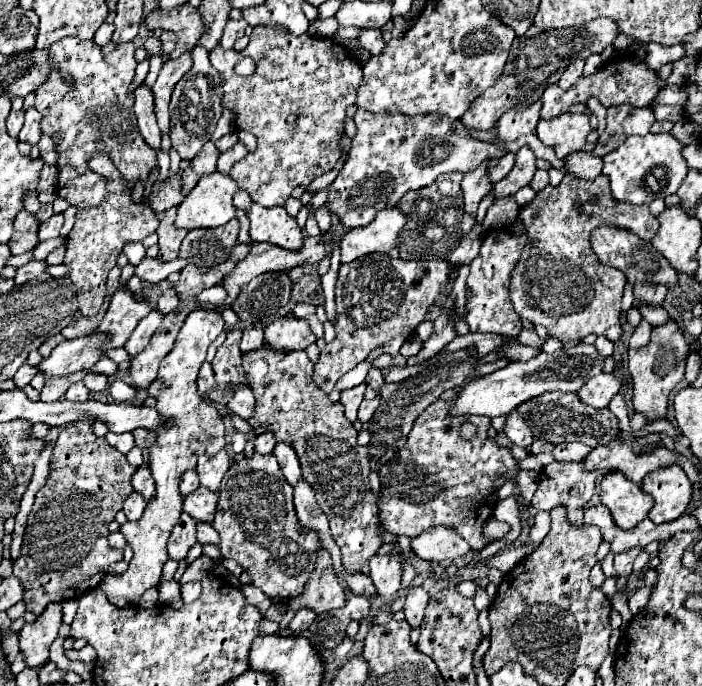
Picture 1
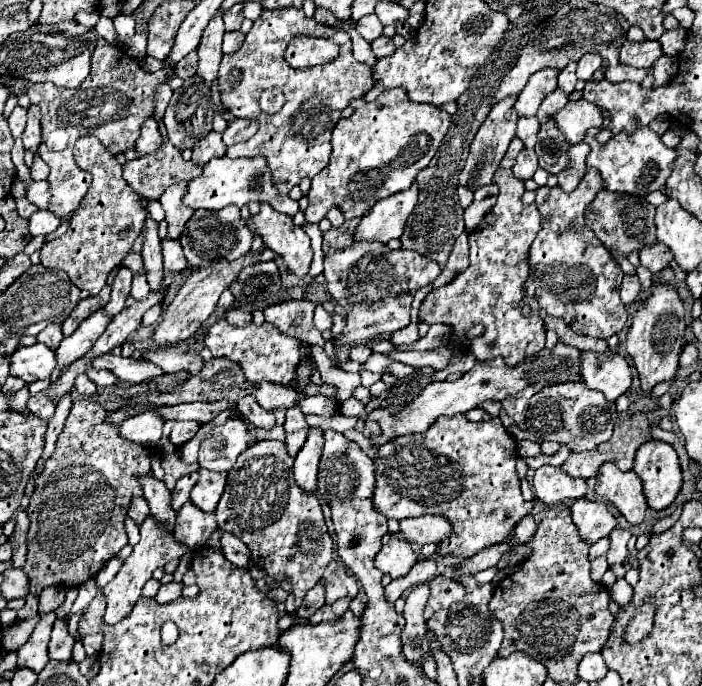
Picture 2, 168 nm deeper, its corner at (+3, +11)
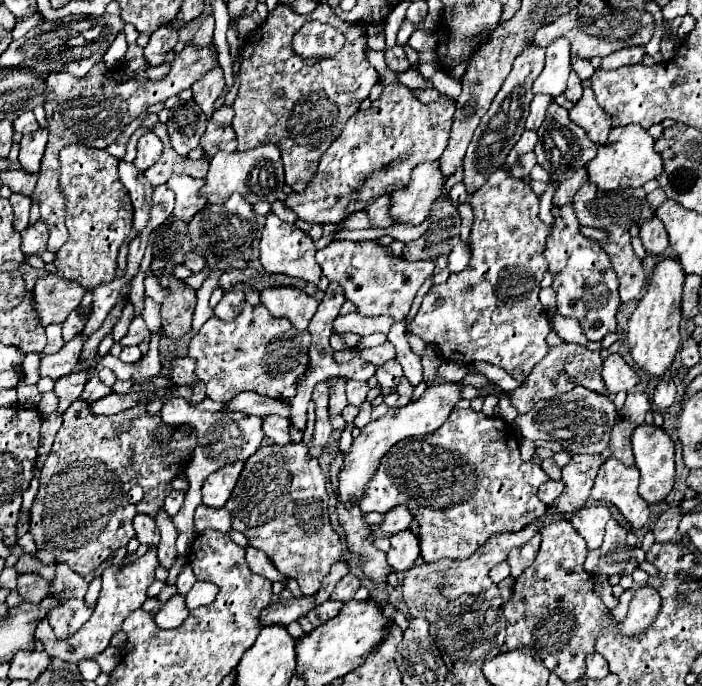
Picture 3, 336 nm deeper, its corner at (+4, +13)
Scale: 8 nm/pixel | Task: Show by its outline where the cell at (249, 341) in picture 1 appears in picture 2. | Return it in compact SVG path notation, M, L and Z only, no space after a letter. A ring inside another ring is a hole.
M231 308L231 310L225 314L225 320L227 320L229 324L233 324L233 326L243 328L245 324L251 322L251 314L249 314L249 312L243 312L243 310L239 310L239 308Z

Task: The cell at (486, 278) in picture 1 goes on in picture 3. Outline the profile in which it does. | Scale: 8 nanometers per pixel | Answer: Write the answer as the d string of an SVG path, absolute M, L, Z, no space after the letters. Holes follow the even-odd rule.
M506 166L494 170L470 204L474 208L470 266L464 276L450 276L444 284L430 288L408 330L424 342L438 344L446 360L490 362L522 382L550 350L546 344L550 322L538 300L540 282L548 270L542 250L550 226L538 218L538 196L528 182L510 176ZM466 286L472 290L464 292ZM438 296L446 298L442 306L434 306Z

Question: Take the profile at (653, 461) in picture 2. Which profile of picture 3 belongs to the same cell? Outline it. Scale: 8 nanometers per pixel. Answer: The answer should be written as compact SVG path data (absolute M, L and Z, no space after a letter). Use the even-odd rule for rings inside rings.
M642 424L634 430L632 434L632 450L634 450L634 458L636 458L636 468L640 470L640 496L648 502L662 502L676 480L676 472L674 472L674 442L672 438L664 432L664 428L652 426L652 424Z

